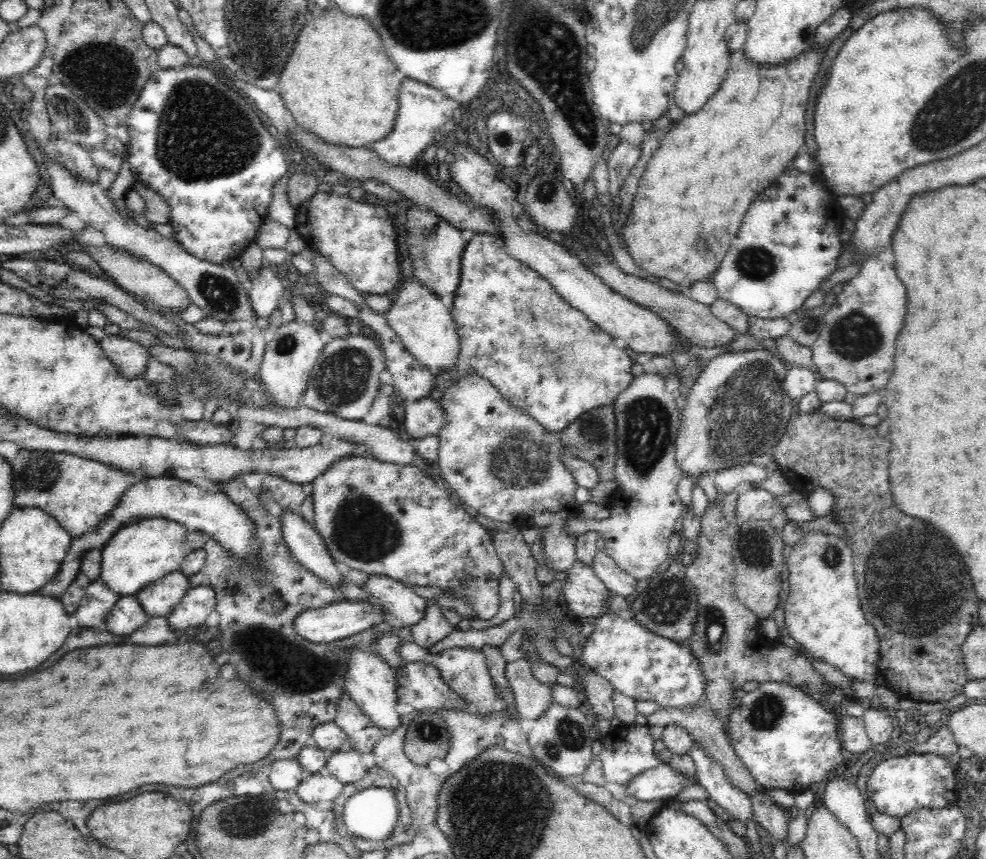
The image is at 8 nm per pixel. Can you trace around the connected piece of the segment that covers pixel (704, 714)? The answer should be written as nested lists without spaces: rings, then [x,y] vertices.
[[[706,699],[702,700],[702,704],[700,704],[698,708],[688,710],[688,712],[685,712],[685,710],[676,710],[675,708],[660,708],[656,714],[652,714],[652,716],[648,716],[647,718],[648,726],[651,724],[660,724],[660,726],[664,726],[669,722],[682,725],[682,727],[691,735],[692,740],[696,739],[698,745],[702,745],[702,747],[708,749],[710,757],[714,757],[716,761],[720,761],[720,763],[724,765],[724,771],[726,771],[728,777],[732,779],[732,782],[736,786],[740,787],[742,791],[748,794],[748,796],[758,789],[760,789],[760,791],[766,791],[766,789],[759,786],[749,775],[743,762],[735,754],[732,744],[729,743],[728,739],[726,739],[726,734],[722,731],[722,725],[719,718],[717,718],[715,714],[712,714]]]

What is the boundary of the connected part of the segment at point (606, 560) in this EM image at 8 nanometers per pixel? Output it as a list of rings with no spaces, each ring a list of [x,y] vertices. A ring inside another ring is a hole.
[[[596,549],[591,568],[595,575],[606,586],[608,592],[615,592],[617,595],[627,598],[634,592],[637,580],[622,572],[611,556],[605,553],[605,549]]]

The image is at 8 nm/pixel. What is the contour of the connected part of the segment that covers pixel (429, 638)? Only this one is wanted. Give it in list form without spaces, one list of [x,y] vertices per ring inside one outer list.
[[[426,599],[425,611],[417,623],[409,626],[412,640],[425,649],[432,646],[439,638],[450,634],[452,625],[444,615],[444,608],[436,599]]]

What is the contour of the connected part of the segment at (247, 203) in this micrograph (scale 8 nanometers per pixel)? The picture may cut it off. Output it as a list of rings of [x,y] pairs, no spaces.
[[[184,65],[176,69],[158,69],[151,77],[146,86],[142,88],[140,96],[126,116],[124,125],[128,131],[130,141],[125,145],[127,161],[130,164],[132,174],[136,180],[143,182],[148,188],[158,192],[170,205],[170,224],[175,230],[175,240],[180,246],[198,258],[210,261],[214,264],[224,264],[241,256],[249,244],[255,242],[255,238],[263,220],[267,216],[267,210],[273,197],[273,188],[278,180],[282,180],[288,172],[289,165],[286,163],[287,155],[284,154],[283,146],[280,146],[277,135],[268,126],[262,115],[254,110],[250,104],[240,95],[239,91],[233,90],[226,85],[217,74],[214,68],[202,65]]]

